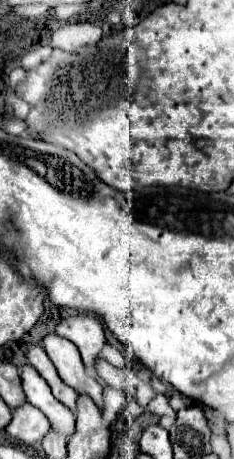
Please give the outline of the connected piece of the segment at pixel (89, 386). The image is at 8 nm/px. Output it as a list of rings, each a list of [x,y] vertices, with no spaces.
[[[48,334],[44,338],[42,346],[44,346],[48,358],[52,360],[52,364],[56,366],[60,378],[68,386],[72,386],[78,394],[88,394],[98,404],[98,408],[104,408],[102,386],[92,376],[86,374],[76,346],[72,346],[72,342],[68,342],[56,334]]]

